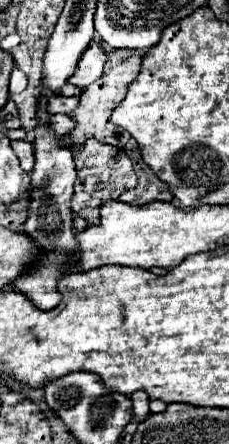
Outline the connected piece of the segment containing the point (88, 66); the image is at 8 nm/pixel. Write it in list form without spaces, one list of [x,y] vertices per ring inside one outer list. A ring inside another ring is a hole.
[[[95,37],[87,51],[83,51],[81,59],[79,59],[79,67],[75,71],[75,75],[71,75],[69,83],[77,85],[81,89],[87,89],[95,79],[99,79],[99,75],[103,75],[103,65],[107,63],[107,51],[101,47],[101,39]]]

